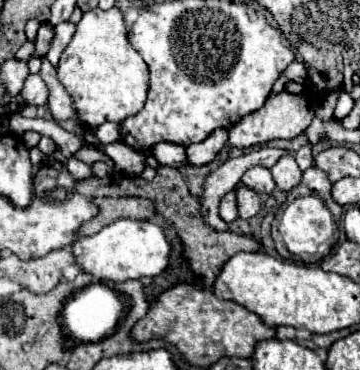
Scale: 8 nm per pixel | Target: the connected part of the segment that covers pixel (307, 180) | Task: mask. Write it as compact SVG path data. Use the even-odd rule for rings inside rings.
M312 166L312 168L308 168L308 170L302 174L302 182L288 192L288 200L286 200L282 206L286 206L290 200L296 200L296 198L300 198L300 196L318 196L318 198L324 200L324 204L330 208L332 216L334 216L334 218L340 218L342 206L332 198L330 190L332 190L332 182L328 180L328 174L326 174L324 170Z

